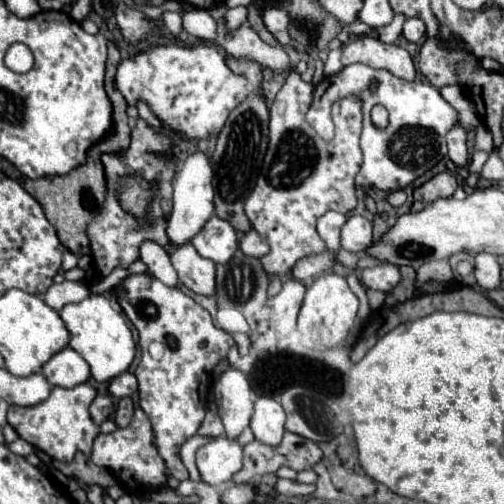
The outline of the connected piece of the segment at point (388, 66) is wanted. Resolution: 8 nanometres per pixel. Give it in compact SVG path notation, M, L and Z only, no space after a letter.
M358 37L356 41L350 41L342 51L342 65L352 63L364 63L372 69L386 69L392 75L412 81L416 77L414 61L408 55L406 49L398 45L382 43L374 37Z

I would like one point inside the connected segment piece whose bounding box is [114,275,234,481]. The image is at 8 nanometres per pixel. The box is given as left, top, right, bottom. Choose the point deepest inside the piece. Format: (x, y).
(173, 388)

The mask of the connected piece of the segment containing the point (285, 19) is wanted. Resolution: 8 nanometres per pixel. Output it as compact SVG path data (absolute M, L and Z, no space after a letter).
M268 7L264 13L262 13L262 19L268 27L268 31L282 43L282 45L288 45L290 43L290 15L288 11L284 9L276 9L276 7Z

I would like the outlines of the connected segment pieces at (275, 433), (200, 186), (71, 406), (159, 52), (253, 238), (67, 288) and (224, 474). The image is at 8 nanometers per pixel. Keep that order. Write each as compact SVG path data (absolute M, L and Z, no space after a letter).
M260 397L254 405L250 429L258 441L266 445L278 445L284 435L284 421L286 413L282 405L272 397Z
M196 151L190 155L178 169L178 175L174 179L174 209L168 219L168 237L174 245L182 245L190 241L202 225L212 217L214 213L214 187L212 187L212 165L210 157L202 151Z
M82 383L72 389L52 387L52 393L44 403L38 403L34 407L12 405L8 409L8 423L16 429L16 433L24 441L28 441L30 445L48 453L52 459L66 463L66 461L74 459L76 451L90 455L92 441L100 433L100 427L94 425L94 421L90 419L90 413L88 413L88 407L94 397L96 397L96 389L90 383Z
M158 45L146 53L120 63L116 73L116 89L130 105L138 99L146 101L156 117L160 117L176 133L200 141L214 135L226 123L230 111L248 95L246 77L234 75L224 57L212 45L180 47Z
M250 229L246 235L244 235L244 239L240 241L240 249L246 253L246 255L250 255L250 257L262 257L262 255L266 255L268 253L268 243L266 243L266 239L262 237L262 235L258 235L254 229Z
M62 281L62 283L54 283L46 291L44 301L52 309L60 311L64 305L78 303L78 301L86 299L88 295L90 295L90 285L88 283L84 283L84 281Z
M226 435L216 437L196 451L196 465L204 483L224 485L242 467L242 447Z

